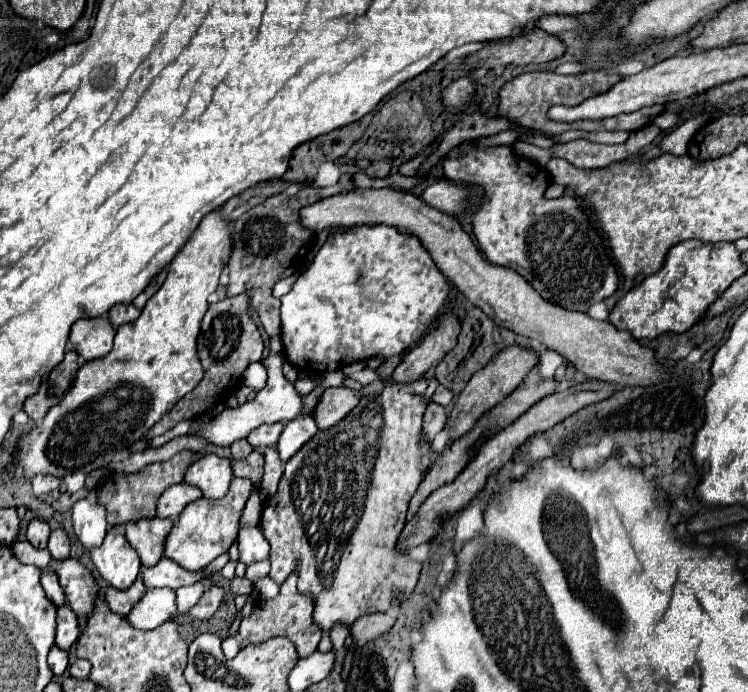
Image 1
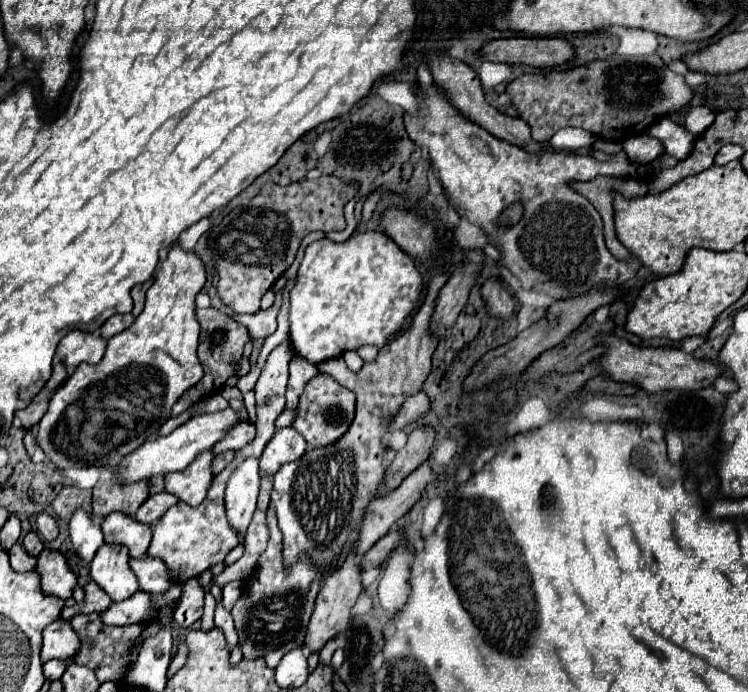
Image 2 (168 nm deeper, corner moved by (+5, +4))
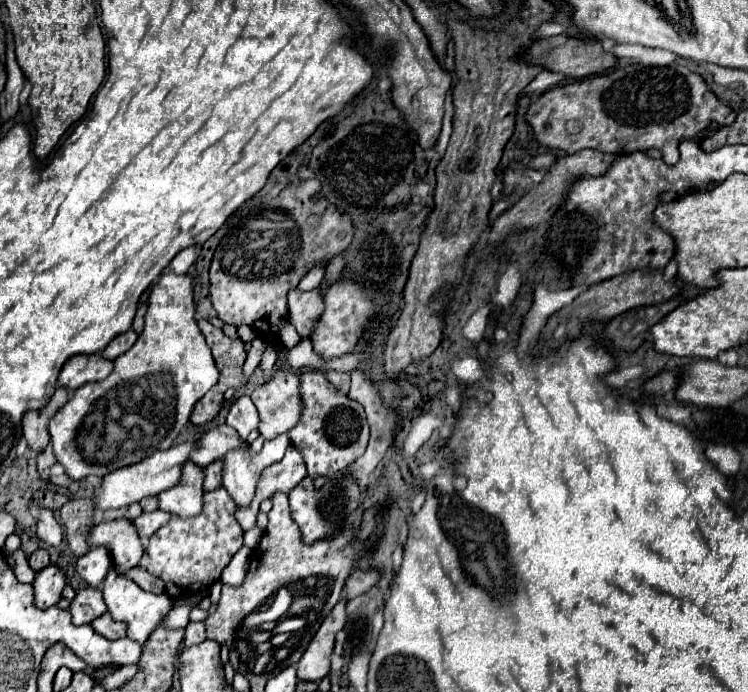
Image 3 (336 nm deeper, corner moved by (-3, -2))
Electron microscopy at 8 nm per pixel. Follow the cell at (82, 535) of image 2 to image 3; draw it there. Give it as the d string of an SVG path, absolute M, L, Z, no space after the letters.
M98 546L98 548L88 550L88 554L84 554L82 558L78 558L76 572L90 588L98 588L102 580L106 578L110 566L112 566L112 560L110 560L108 550L104 546Z

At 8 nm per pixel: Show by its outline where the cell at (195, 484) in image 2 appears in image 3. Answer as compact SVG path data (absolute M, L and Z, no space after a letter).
M184 462L182 466L182 478L176 486L170 490L160 492L158 496L158 508L170 514L176 514L180 518L190 518L202 512L202 482L204 482L204 470L200 466L194 466L194 462Z

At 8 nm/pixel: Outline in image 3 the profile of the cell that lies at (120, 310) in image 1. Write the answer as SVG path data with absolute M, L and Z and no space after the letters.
M128 330L128 332L120 334L118 338L114 338L100 354L102 354L106 360L116 360L120 354L128 352L128 350L134 346L136 338L138 338L138 334L136 334L134 330Z

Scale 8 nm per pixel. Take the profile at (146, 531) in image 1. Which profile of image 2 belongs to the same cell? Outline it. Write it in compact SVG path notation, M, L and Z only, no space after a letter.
M122 512L108 514L104 518L102 532L104 532L106 542L128 546L132 558L146 556L148 544L152 538L152 528L148 524L142 524Z

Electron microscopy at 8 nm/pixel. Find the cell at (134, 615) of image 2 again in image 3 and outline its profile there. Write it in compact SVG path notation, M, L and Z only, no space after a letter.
M108 612L102 614L100 618L96 618L90 626L92 626L98 634L102 634L104 638L110 638L110 640L118 640L118 638L124 638L124 636L126 636L126 626L120 624L120 622L114 622Z

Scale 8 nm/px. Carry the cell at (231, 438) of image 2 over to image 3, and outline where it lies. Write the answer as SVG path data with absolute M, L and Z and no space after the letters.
M226 424L224 426L214 426L198 440L196 448L190 454L190 460L196 466L204 468L210 462L220 460L226 452L240 448L240 444L242 444L242 440L240 440L240 436L236 434L234 428L230 428Z

